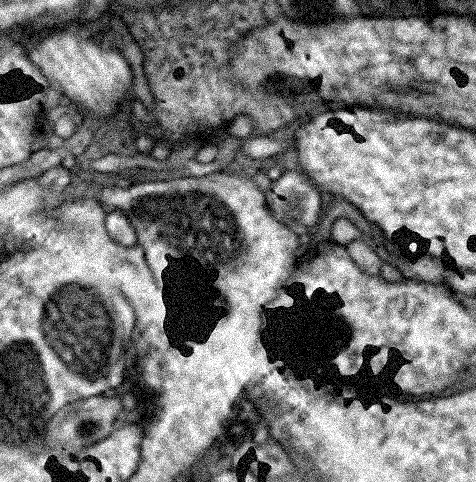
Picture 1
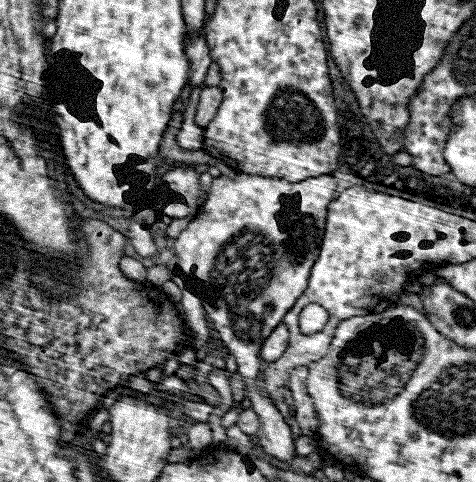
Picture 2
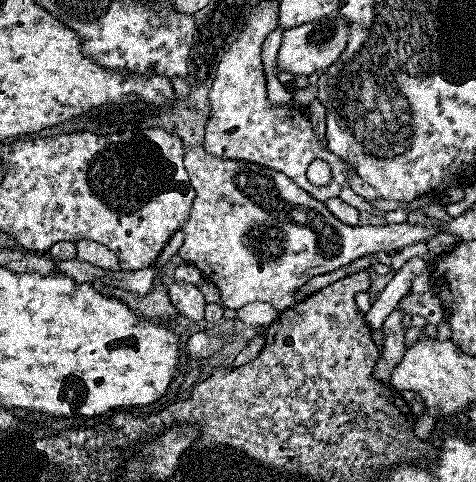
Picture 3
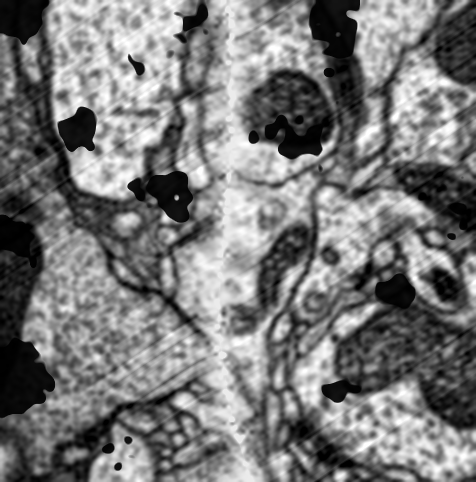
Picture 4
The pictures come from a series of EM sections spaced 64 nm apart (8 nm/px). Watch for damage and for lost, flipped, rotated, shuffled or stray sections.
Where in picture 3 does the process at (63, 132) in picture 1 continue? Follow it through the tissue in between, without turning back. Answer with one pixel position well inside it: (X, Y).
(428, 305)

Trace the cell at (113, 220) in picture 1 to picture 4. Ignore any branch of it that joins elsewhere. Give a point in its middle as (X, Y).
(283, 326)

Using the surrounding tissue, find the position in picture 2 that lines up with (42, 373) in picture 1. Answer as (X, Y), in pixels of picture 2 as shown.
(433, 383)

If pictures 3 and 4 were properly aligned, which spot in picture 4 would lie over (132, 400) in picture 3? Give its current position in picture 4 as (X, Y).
(70, 164)

